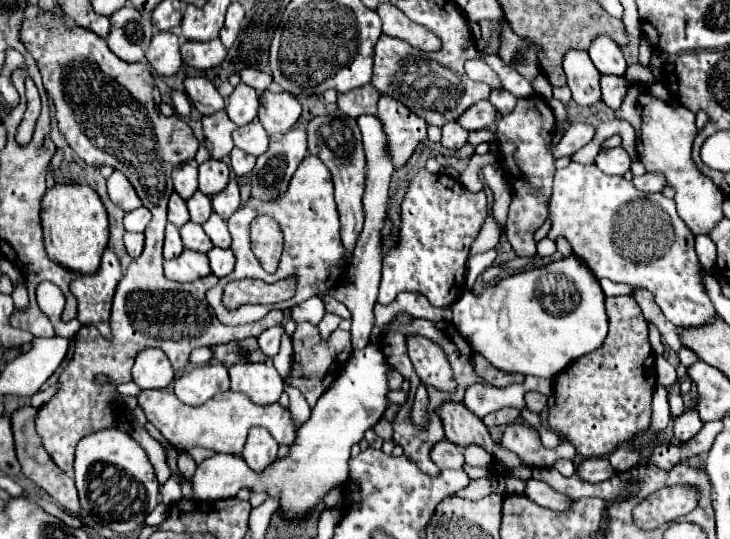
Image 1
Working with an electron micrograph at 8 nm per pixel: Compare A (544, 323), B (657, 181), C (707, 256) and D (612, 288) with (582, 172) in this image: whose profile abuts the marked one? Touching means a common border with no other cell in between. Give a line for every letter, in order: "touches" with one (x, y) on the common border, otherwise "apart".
A: touches (586, 265)
B: touches (641, 190)
C: touches (696, 251)
D: touches (615, 282)

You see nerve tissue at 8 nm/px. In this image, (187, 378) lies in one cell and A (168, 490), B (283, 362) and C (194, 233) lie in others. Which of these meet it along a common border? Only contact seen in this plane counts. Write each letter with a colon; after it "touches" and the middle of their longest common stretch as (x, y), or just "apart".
A: apart
B: apart
C: apart

